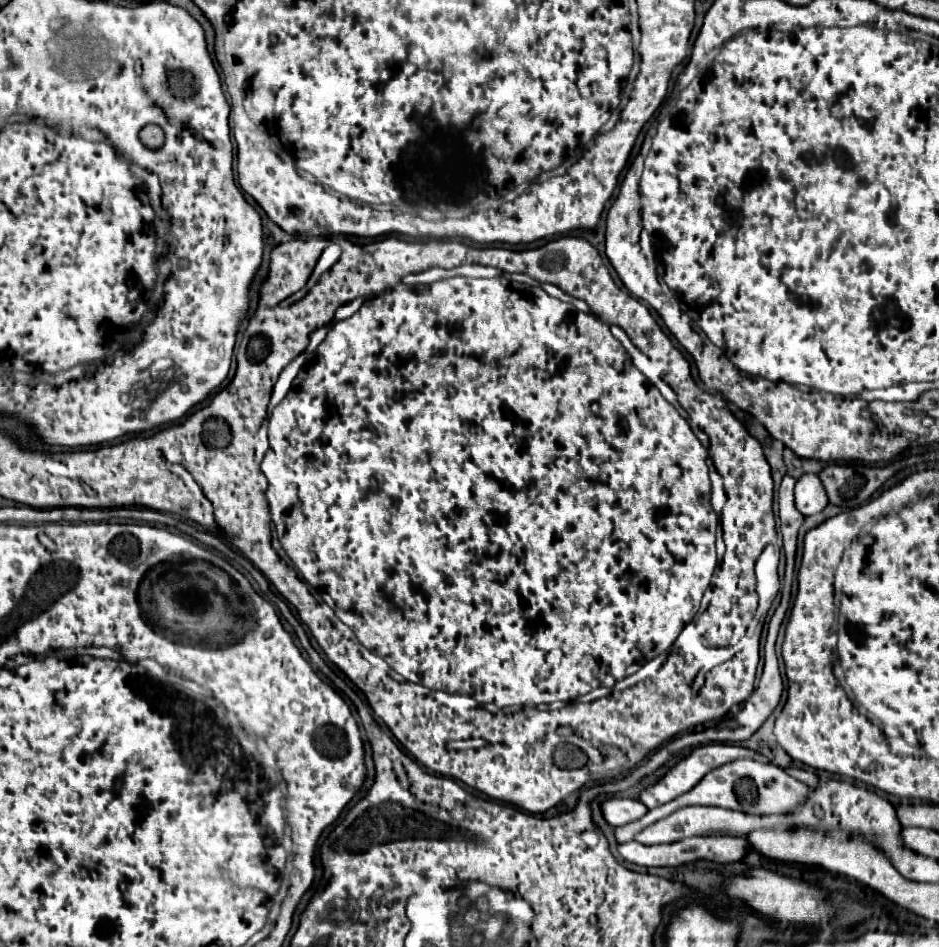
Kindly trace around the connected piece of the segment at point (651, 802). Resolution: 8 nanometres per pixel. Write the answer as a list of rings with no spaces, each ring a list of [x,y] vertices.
[[[707,744],[707,746],[699,746],[699,748],[695,748],[689,756],[681,758],[673,768],[669,768],[669,772],[667,772],[663,778],[659,778],[659,780],[657,780],[655,784],[651,784],[649,788],[641,790],[641,792],[639,792],[639,800],[641,800],[647,808],[661,806],[661,804],[665,804],[665,802],[669,802],[669,800],[673,800],[673,798],[677,798],[677,796],[689,792],[707,772],[711,772],[711,770],[715,770],[715,768],[719,768],[719,766],[731,762],[731,760],[743,758],[743,756],[745,756],[745,758],[753,758],[753,760],[767,762],[765,756],[761,756],[761,754],[757,754],[757,752],[749,750],[749,748],[741,748],[741,746],[729,746],[729,744]]]

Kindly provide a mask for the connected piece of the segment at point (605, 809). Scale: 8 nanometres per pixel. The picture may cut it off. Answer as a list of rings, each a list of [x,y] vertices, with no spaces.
[[[607,798],[605,802],[601,802],[601,812],[611,826],[623,826],[641,818],[647,812],[647,808],[639,800]]]

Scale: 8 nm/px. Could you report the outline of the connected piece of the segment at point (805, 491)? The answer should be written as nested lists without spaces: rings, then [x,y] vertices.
[[[805,474],[795,484],[795,506],[803,516],[819,514],[829,504],[819,476]]]

